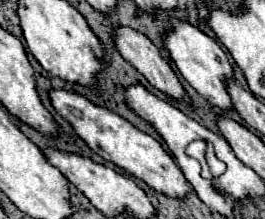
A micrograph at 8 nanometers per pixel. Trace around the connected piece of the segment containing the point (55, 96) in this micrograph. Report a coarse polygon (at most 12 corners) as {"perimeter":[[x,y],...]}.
{"perimeter":[[76,92],[56,112],[90,150],[164,196],[192,186],[156,138]]}

